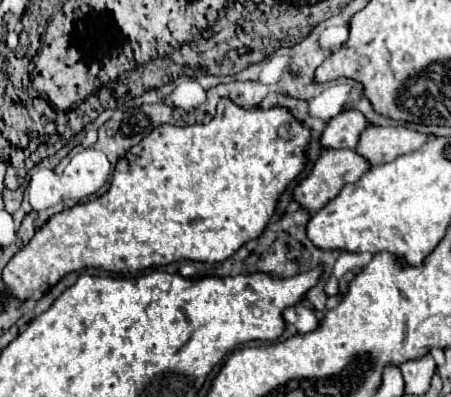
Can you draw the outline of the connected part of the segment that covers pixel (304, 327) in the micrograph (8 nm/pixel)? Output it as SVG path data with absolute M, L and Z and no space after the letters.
M298 303L298 305L290 307L290 309L286 309L284 319L286 319L286 323L296 325L296 329L300 333L308 333L308 331L318 329L318 317L316 317L314 309L310 305L306 305L306 303Z

